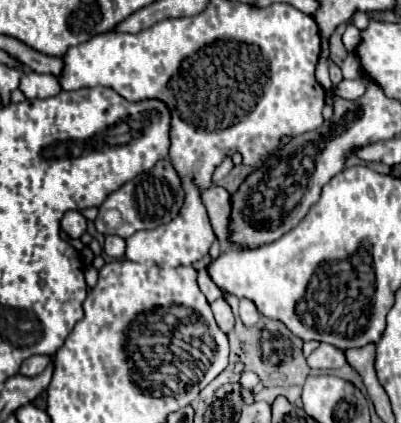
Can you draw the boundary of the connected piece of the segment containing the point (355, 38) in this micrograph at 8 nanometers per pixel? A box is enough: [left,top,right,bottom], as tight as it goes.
[343,25,359,51]

